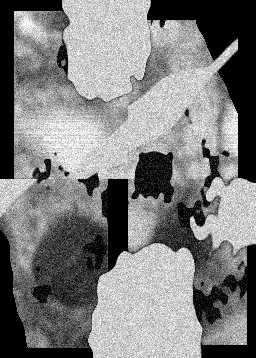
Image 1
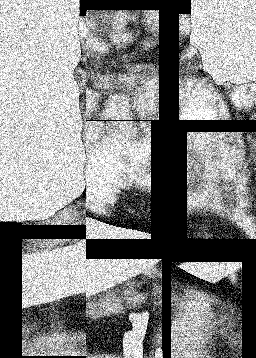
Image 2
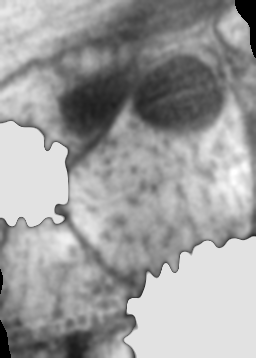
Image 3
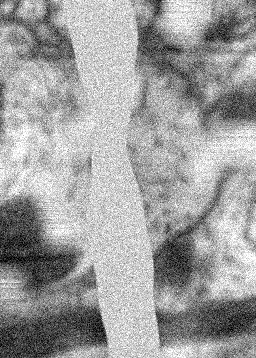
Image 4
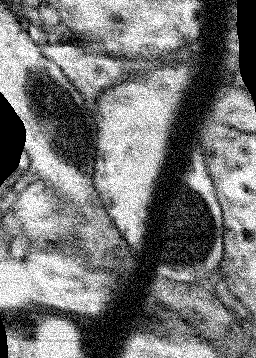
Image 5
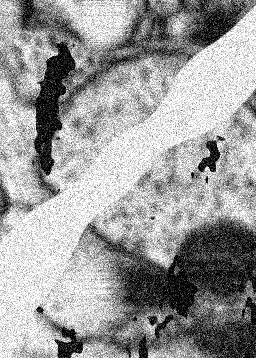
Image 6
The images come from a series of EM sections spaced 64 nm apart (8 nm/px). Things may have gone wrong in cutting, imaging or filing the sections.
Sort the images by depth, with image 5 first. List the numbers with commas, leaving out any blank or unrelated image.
5, 2, 4, 1, 3, 6

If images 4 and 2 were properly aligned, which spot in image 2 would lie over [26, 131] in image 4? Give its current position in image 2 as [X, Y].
[221, 148]

